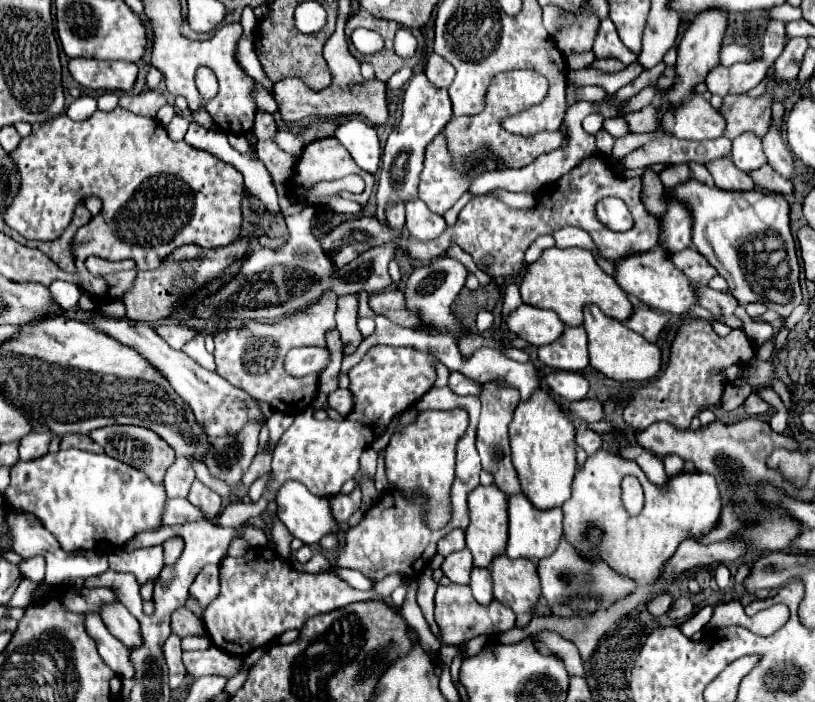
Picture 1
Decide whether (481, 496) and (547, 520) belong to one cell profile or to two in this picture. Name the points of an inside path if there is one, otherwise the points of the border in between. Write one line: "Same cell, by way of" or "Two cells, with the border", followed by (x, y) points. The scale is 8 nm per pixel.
Two cells, with the border (505, 554), (509, 537), (509, 496)

